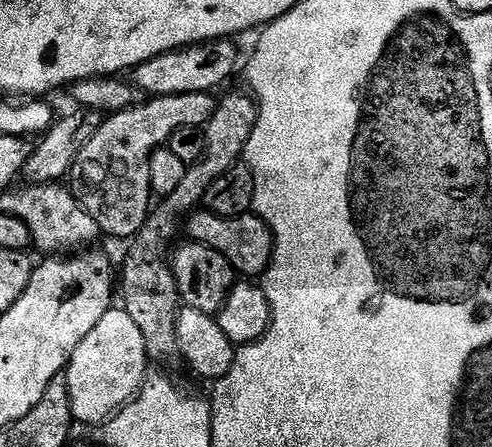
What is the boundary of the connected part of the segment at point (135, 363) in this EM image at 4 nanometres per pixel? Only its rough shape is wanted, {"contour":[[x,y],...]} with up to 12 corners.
{"contour":[[125,309],[100,317],[64,372],[72,413],[102,425],[148,378]]}

